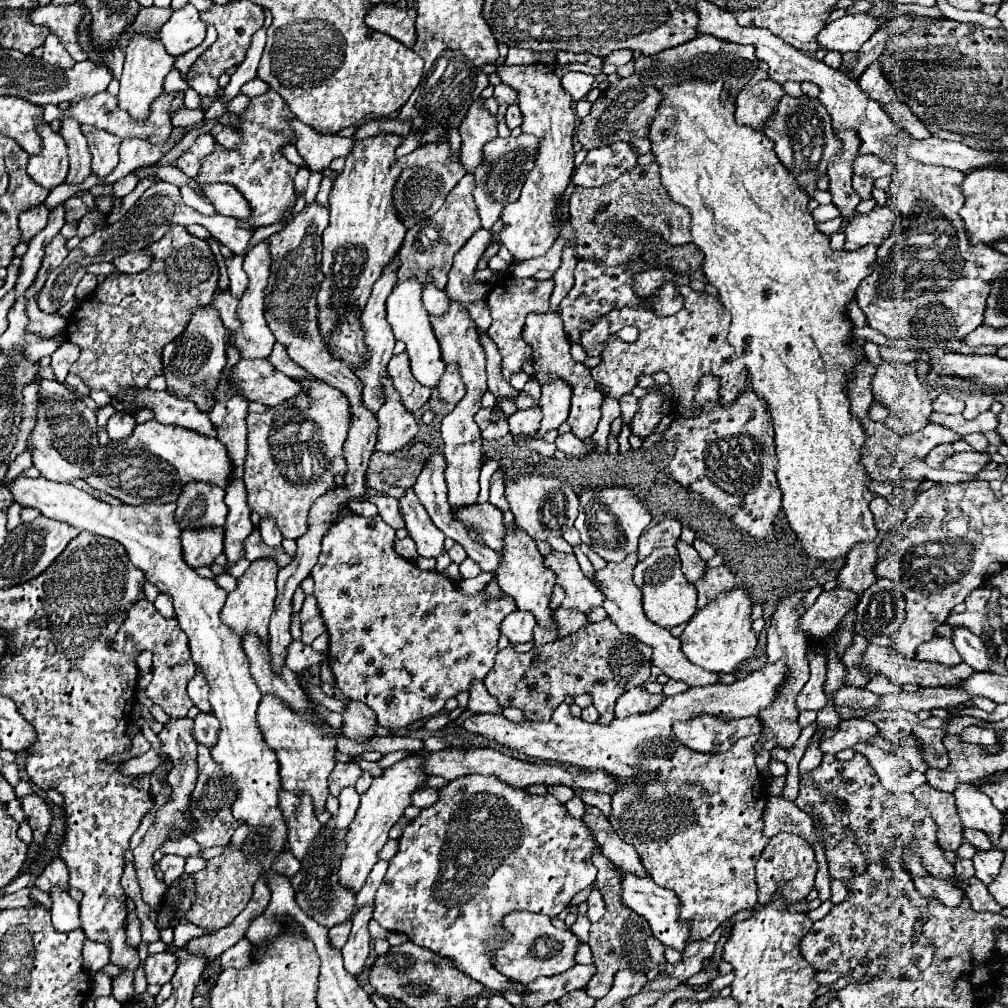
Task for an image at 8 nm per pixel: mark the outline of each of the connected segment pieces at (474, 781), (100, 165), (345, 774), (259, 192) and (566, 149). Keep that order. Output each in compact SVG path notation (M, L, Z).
M467 775L461 779L451 781L447 787L439 789L439 801L429 807L423 809L421 815L417 819L411 821L411 825L405 827L401 839L399 839L399 851L397 855L389 861L389 869L387 875L383 879L383 883L377 889L375 895L375 913L373 919L385 927L387 931L399 931L405 933L409 937L409 941L413 941L415 945L421 945L433 953L437 953L443 959L453 961L453 965L467 973L469 977L473 977L475 981L479 981L481 985L485 985L487 989L493 991L501 991L501 989L509 989L515 987L517 993L523 995L523 985L519 983L509 983L509 979L505 979L497 969L493 969L493 965L489 963L489 951L493 951L493 947L497 947L497 939L503 939L503 931L501 931L501 919L505 915L509 915L511 911L529 911L529 913L543 913L549 917L557 917L573 899L575 893L579 893L581 889L589 889L595 883L595 873L597 869L591 863L591 855L593 855L595 843L591 839L591 835L585 831L585 825L581 825L581 819L575 819L567 813L567 809L553 797L553 795L529 795L525 789L515 789L509 787L507 783L501 783L497 777L487 777L487 775Z
M81 125L83 135L89 141L89 151L91 151L91 169L97 177L105 177L109 175L115 165L119 163L119 145L121 141L115 135L109 135L107 131L101 131L97 127L89 127L89 125Z
M337 763L335 769L331 771L329 775L329 791L331 795L339 795L339 791L343 787L349 787L349 785L355 785L357 779L361 777L361 767L357 763Z
M273 89L267 93L253 97L249 107L239 115L241 125L237 131L243 135L241 143L235 149L227 149L223 145L215 145L213 153L201 161L201 169L195 177L197 183L229 183L241 191L251 207L251 215L247 219L237 219L239 227L263 227L277 223L285 209L295 201L293 197L293 177L297 173L297 165L289 163L281 153L281 147L291 145L295 131L289 125L293 113L287 103Z
M537 61L533 65L505 65L497 63L497 75L519 95L519 109L523 113L523 133L533 133L539 137L539 149L535 157L535 167L525 179L521 197L507 205L501 213L503 231L499 241L511 251L517 261L525 261L543 255L553 243L553 213L557 209L559 197L565 192L573 175L573 129L575 113L571 109L571 99L561 87L561 77L555 75L555 65Z

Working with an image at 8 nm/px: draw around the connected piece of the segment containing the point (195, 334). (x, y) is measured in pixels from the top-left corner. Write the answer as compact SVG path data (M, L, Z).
M213 305L195 309L195 313L193 313L189 325L185 327L185 331L181 333L181 337L167 343L163 349L163 375L167 379L167 391L175 393L175 395L183 395L185 391L189 391L189 387L193 387L193 383L197 383L197 379L205 379L205 383L209 383L209 387L213 387L213 383L219 379L223 367L227 365L225 335L229 335L229 331L225 329L223 321L217 315L217 309Z

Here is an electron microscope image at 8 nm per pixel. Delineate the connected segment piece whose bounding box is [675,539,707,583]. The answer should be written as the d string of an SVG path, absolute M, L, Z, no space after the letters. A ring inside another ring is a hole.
M679 539L675 543L675 547L677 547L679 557L681 557L681 571L689 579L689 583L693 583L693 579L699 579L701 573L705 573L707 563L697 555L697 551L693 549L693 545L689 545L689 543L685 543L685 541Z

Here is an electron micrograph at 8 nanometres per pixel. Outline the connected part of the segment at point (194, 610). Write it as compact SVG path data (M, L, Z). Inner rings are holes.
M17 475L7 489L11 491L13 501L19 503L21 507L33 507L49 519L65 521L81 531L89 531L93 535L119 541L125 547L129 561L145 573L145 579L157 585L159 591L165 591L167 595L173 597L179 627L187 633L189 639L191 659L207 679L207 685L211 689L209 703L213 707L215 717L221 721L221 735L211 755L223 767L225 773L231 773L231 777L237 783L239 795L233 805L233 815L235 819L247 825L267 825L271 829L269 835L263 837L257 833L249 835L249 839L253 839L255 845L261 843L269 845L267 855L259 853L263 873L269 875L269 863L273 863L273 855L283 849L283 843L287 839L287 827L277 807L279 801L277 791L281 787L279 763L275 751L267 747L257 723L257 705L261 701L261 691L251 677L249 659L245 659L245 653L241 651L241 639L237 639L237 633L231 631L219 619L219 611L225 603L227 593L221 587L217 587L213 579L199 577L193 569L189 569L189 565L183 559L181 527L175 521L177 503L111 507L91 497L89 493L75 489L71 483L55 483L45 477L29 479L25 475Z

